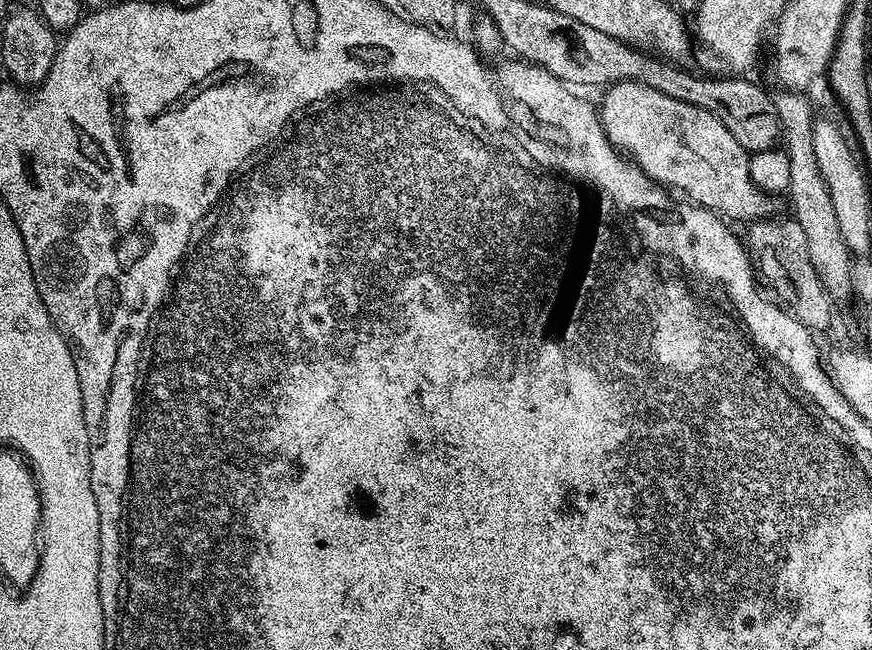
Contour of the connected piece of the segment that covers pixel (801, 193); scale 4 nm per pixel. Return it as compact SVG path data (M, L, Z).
M782 90L773 97L774 108L781 123L782 144L790 158L790 186L786 199L792 210L791 215L802 226L806 234L807 254L814 262L820 260L842 260L848 256L845 242L842 239L838 219L829 190L816 162L813 146L812 106L804 92Z

